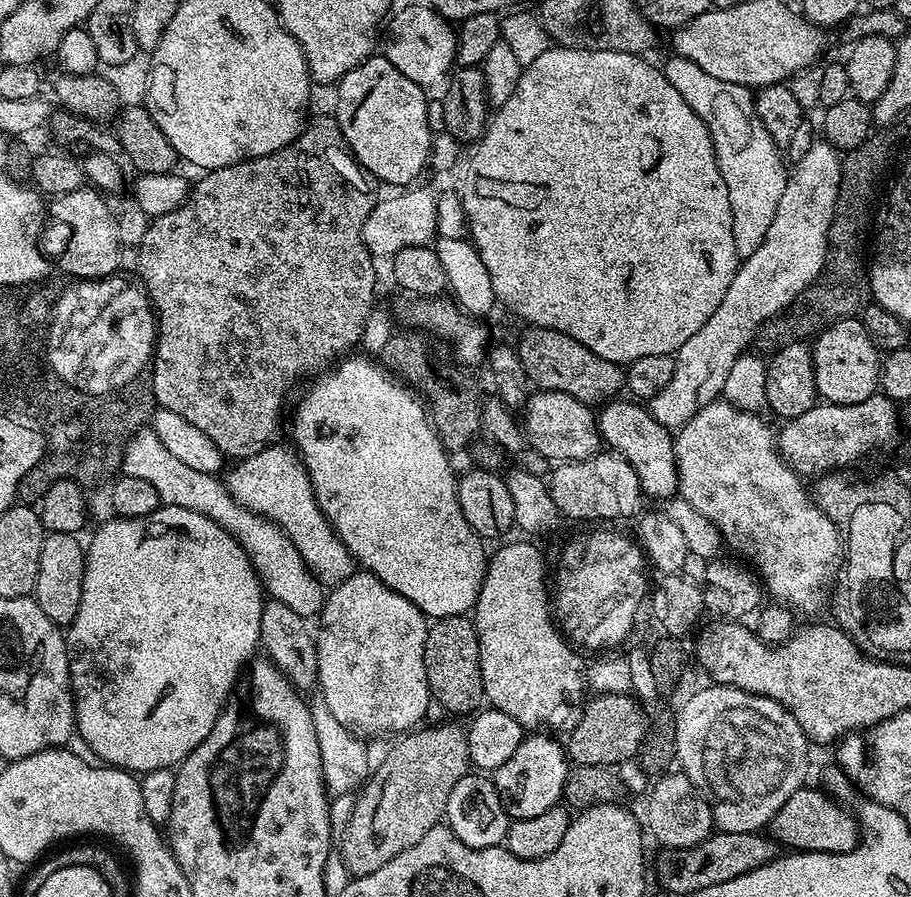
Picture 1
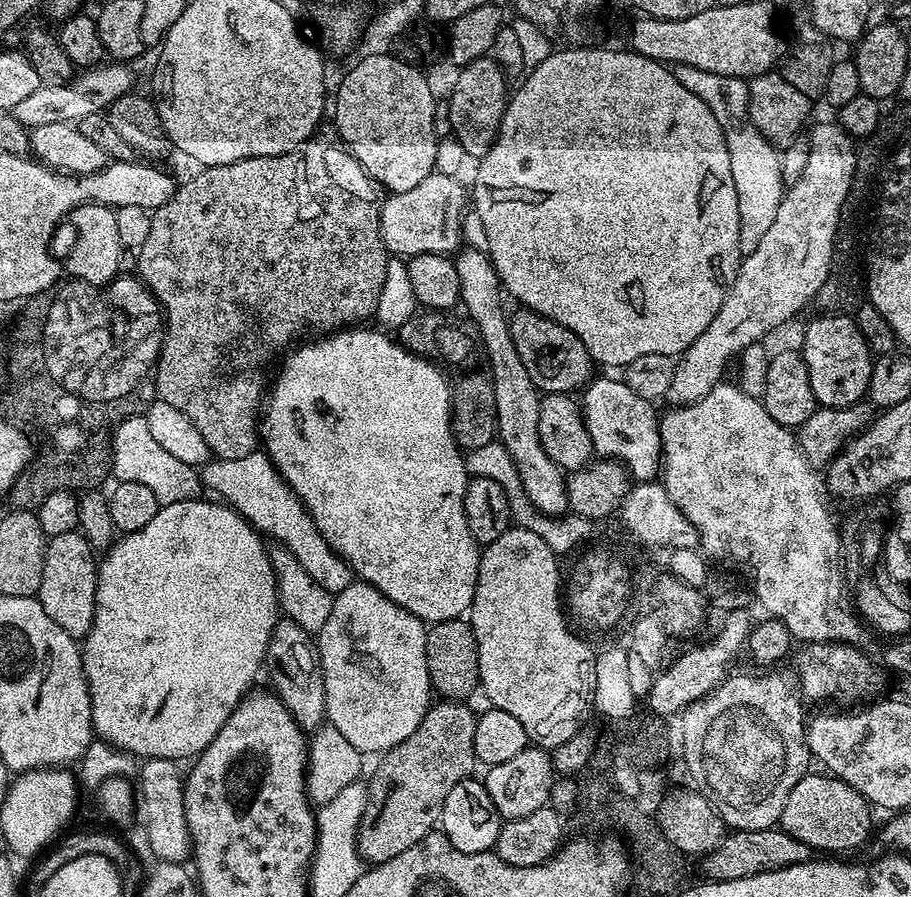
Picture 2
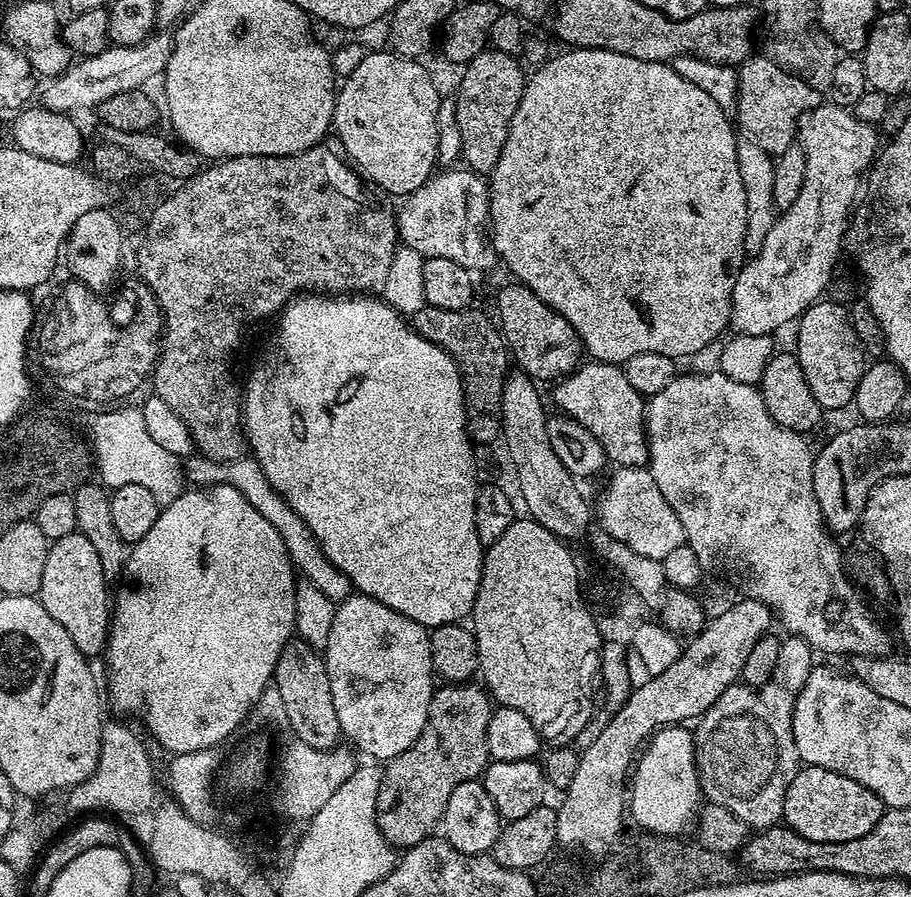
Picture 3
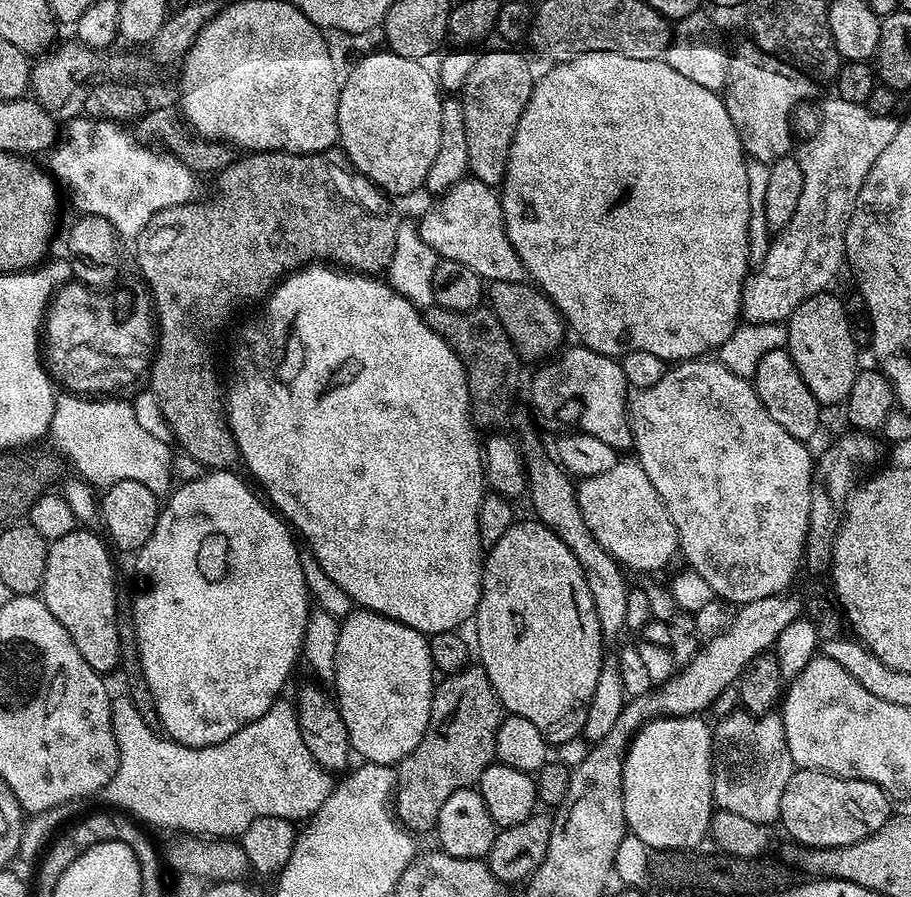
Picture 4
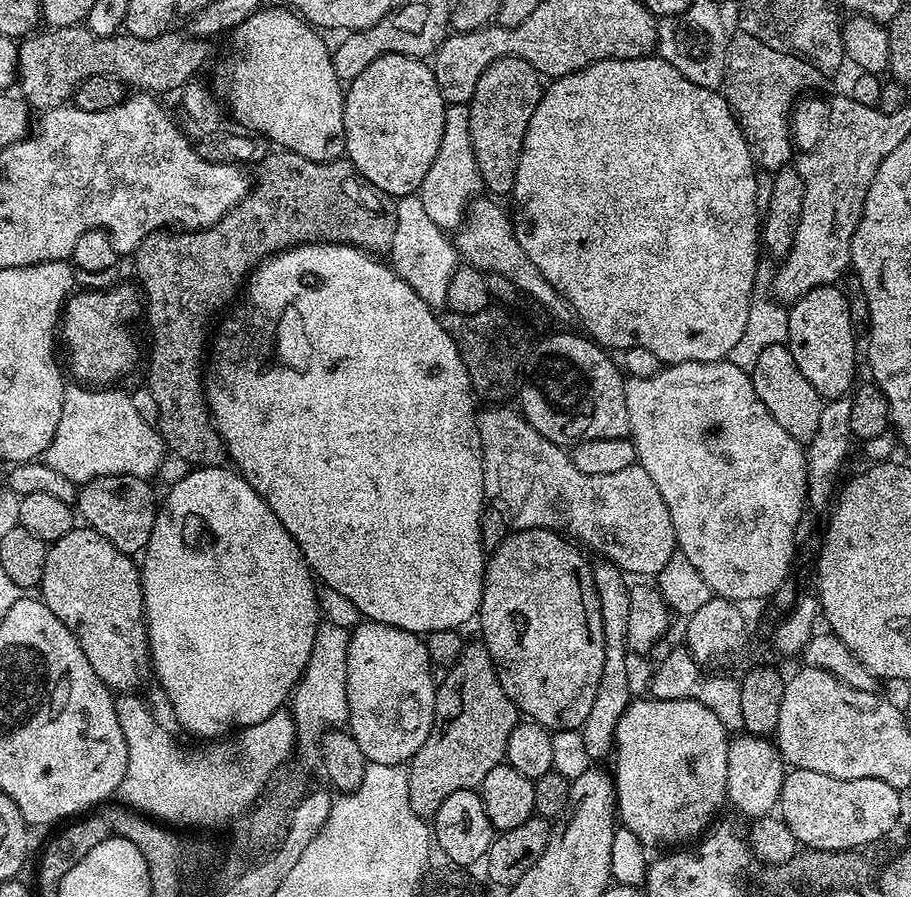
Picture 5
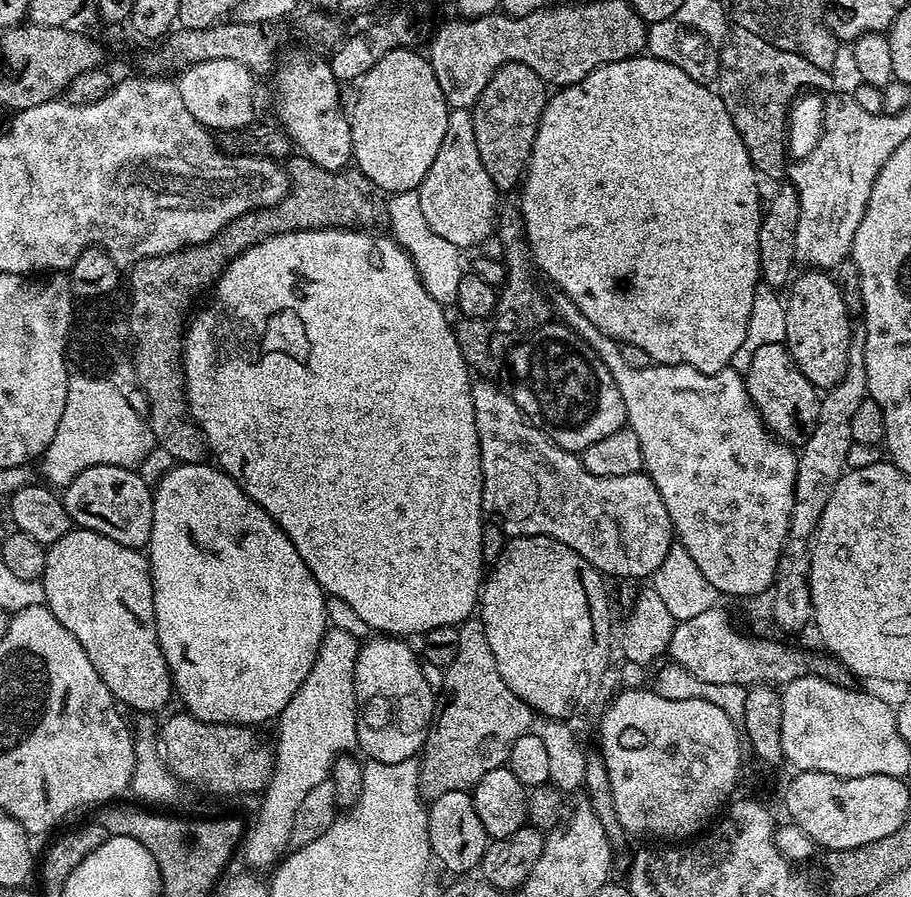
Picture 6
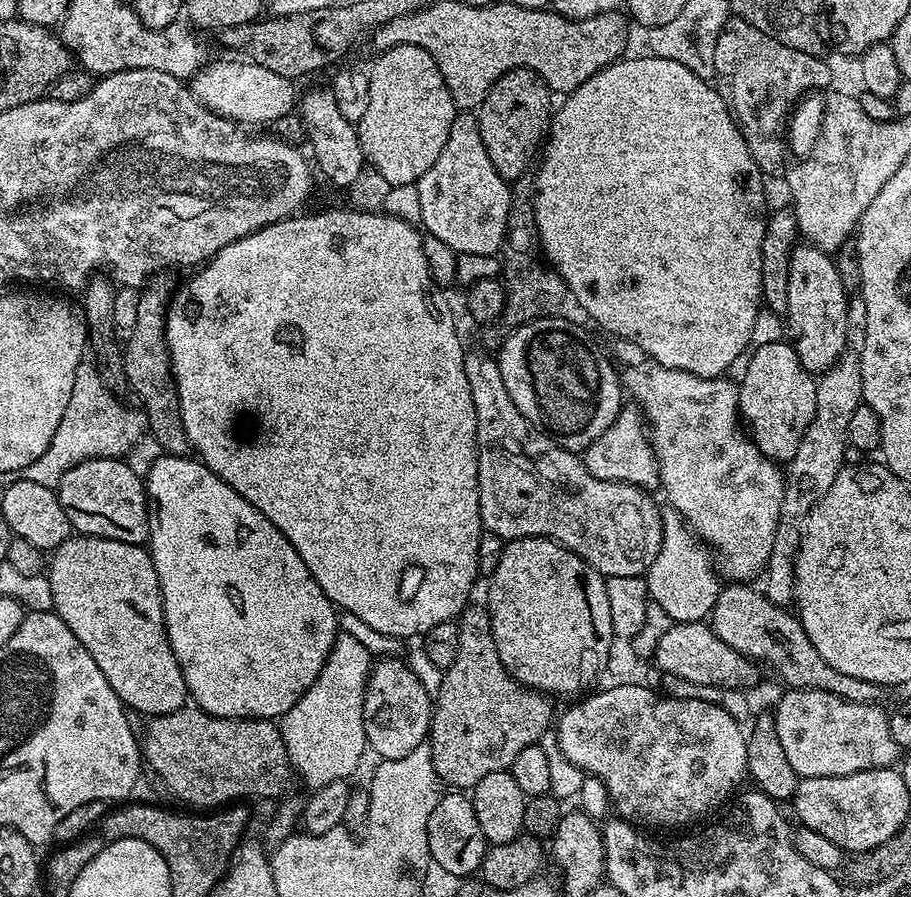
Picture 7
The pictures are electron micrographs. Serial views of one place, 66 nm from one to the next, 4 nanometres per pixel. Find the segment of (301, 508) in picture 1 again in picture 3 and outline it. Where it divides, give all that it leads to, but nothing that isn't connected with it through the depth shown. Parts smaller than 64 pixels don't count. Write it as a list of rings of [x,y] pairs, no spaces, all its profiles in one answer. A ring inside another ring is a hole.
[[[192,454],[183,461],[183,466],[184,479],[189,485],[198,488],[207,488],[213,484],[234,486],[234,490],[238,490],[238,494],[242,494],[242,498],[246,498],[246,502],[250,502],[250,506],[254,506],[254,510],[258,510],[258,514],[262,514],[262,518],[266,518],[266,522],[270,522],[270,526],[274,526],[274,530],[282,534],[282,542],[292,560],[293,569],[307,583],[316,586],[322,594],[336,603],[340,603],[352,594],[353,587],[349,579],[326,558],[314,534],[310,534],[302,518],[298,518],[298,514],[294,514],[288,503],[272,489],[266,474],[262,474],[262,466],[258,466],[258,462],[252,459],[251,455],[245,454],[230,462],[218,462],[199,454]]]

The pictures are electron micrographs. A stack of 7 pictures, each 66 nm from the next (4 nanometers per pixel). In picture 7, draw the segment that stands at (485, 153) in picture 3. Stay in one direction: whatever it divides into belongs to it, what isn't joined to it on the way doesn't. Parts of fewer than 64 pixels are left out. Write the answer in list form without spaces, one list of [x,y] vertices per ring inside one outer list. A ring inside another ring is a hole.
[[[515,68],[502,74],[502,78],[494,82],[480,103],[475,115],[482,143],[486,146],[486,153],[490,156],[494,169],[507,182],[517,180],[533,167],[550,131],[550,121],[554,115],[552,99],[552,89],[542,77],[534,74],[534,70]]]

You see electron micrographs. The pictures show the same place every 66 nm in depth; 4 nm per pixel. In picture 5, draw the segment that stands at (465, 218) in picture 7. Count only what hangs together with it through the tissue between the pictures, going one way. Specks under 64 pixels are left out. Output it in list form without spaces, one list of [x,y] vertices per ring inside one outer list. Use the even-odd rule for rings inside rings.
[[[467,104],[447,105],[444,109],[442,144],[434,163],[426,172],[418,195],[429,218],[443,230],[459,227],[467,206],[483,189],[474,159],[473,142],[470,141],[470,120]],[[480,191],[480,192],[479,192]]]

